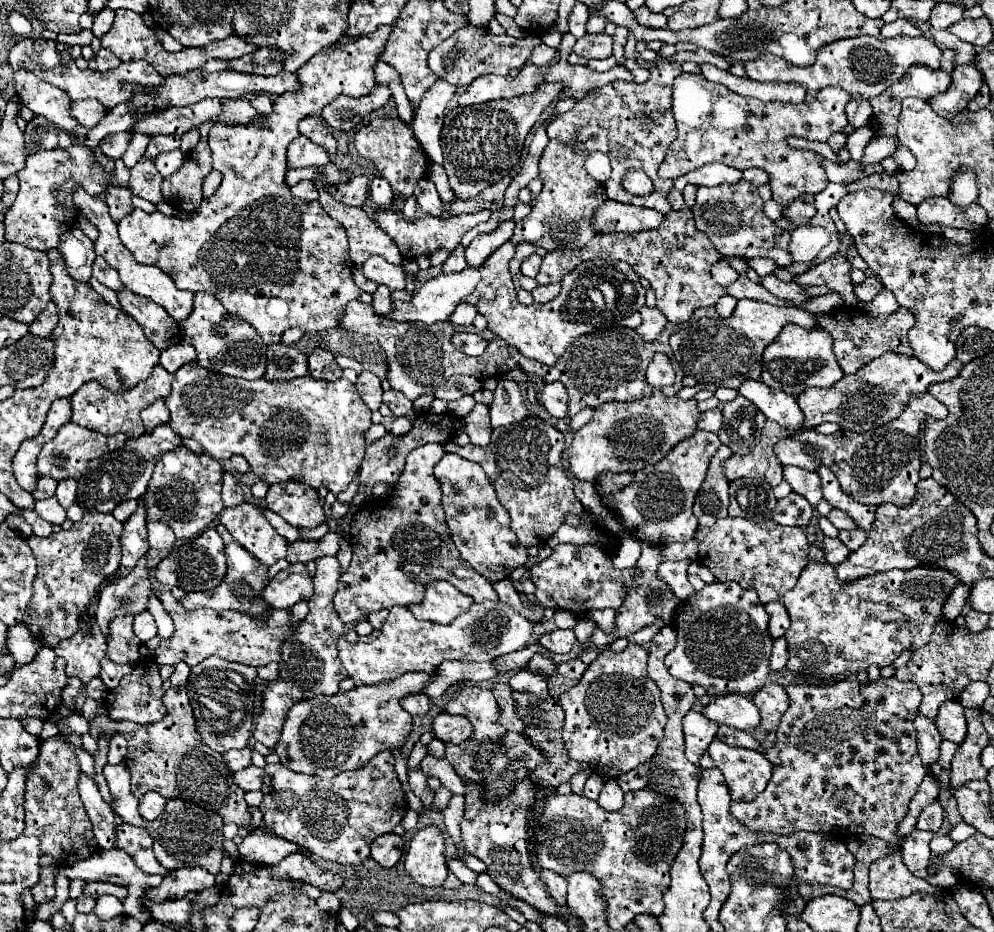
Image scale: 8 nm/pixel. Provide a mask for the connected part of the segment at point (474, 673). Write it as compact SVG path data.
M443 661L437 671L433 673L433 681L425 685L421 693L429 697L441 697L451 685L461 683L461 681L487 681L497 677L497 669L493 665L495 661L485 661L485 663L467 663L467 661Z

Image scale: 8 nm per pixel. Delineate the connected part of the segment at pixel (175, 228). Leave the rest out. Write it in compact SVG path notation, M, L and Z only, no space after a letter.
M381 25L375 33L371 33L371 37L359 37L359 39L353 39L353 37L347 37L343 35L339 39L339 43L335 43L337 47L335 49L323 49L319 51L315 57L311 57L303 67L297 69L297 77L299 77L299 85L301 89L295 91L295 93L283 93L279 95L275 101L273 101L273 113L267 115L267 117L259 117L259 121L253 121L253 125L225 125L225 123L215 123L211 129L209 129L209 147L211 147L211 155L213 155L213 169L217 169L221 173L221 185L219 189L211 195L211 197L205 197L201 201L201 205L197 207L197 213L191 217L191 219L177 219L177 217L167 217L159 211L155 213L145 213L141 209L133 209L133 213L129 213L127 217L123 217L123 221L119 221L119 237L123 241L123 245L133 253L133 257L139 261L139 263L147 263L147 265L157 265L161 271L165 271L173 281L175 285L179 285L179 289L187 289L187 291L205 291L205 293L211 293L215 295L215 299L219 299L223 303L223 307L231 313L231 315L237 315L241 317L243 321L249 321L249 325L253 325L253 329L263 337L263 341L267 345L271 343L277 343L283 335L285 329L291 329L291 327L297 327L305 333L315 333L315 331L323 331L323 329L329 329L329 327L335 327L339 317L343 315L343 309L349 301L353 299L359 299L359 295L363 293L355 283L353 283L353 277L351 277L351 267L353 267L353 261L349 259L349 253L347 253L347 235L345 235L345 229L339 221L331 219L323 207L319 205L319 201L301 201L301 199L295 199L285 183L285 175L287 175L287 163L285 163L285 151L287 151L287 145L299 137L299 121L307 115L319 115L321 109L331 101L335 99L337 95L349 95L349 97L363 97L367 93L371 93L371 89L375 87L375 61L379 59L379 55L383 53L385 49L385 43L387 43L387 37L391 35L391 29L393 25Z

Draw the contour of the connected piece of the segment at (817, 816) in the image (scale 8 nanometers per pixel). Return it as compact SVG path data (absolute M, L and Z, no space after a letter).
M845 677L841 681L831 681L827 685L805 685L805 683L791 683L785 687L787 697L789 697L789 709L783 713L781 723L777 727L777 739L775 745L765 753L765 757L773 765L773 777L767 785L767 789L755 797L751 803L731 803L731 817L739 819L739 823L747 825L747 829L757 831L757 833L775 833L775 835L791 835L797 831L813 831L813 833L829 833L829 835L847 835L847 833L867 833L881 837L883 841L895 845L895 827L907 813L907 805L911 797L917 793L919 783L927 775L927 769L921 765L919 755L917 755L917 737L915 737L915 725L913 719L917 715L917 709L921 705L921 693L915 683L911 681L897 681L895 677L883 679L879 677L877 681L865 681L859 683L853 677Z

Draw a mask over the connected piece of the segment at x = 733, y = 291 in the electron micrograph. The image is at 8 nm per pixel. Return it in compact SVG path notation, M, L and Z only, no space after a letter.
M741 273L737 281L727 285L727 293L735 299L757 299L757 301L773 303L773 305L793 305L791 301L777 301L775 295L765 291L759 283L753 283L745 273Z

